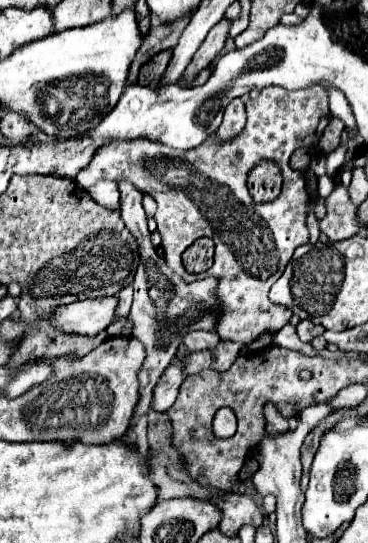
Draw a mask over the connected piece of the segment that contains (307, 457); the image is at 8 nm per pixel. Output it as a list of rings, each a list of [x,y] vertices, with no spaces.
[[[337,409],[335,414],[331,414],[327,420],[323,420],[303,442],[301,446],[301,462],[303,462],[303,476],[301,476],[301,488],[305,490],[307,488],[307,482],[309,482],[309,468],[311,468],[311,462],[313,462],[313,456],[319,448],[319,442],[321,442],[321,436],[331,430],[335,426],[335,422],[339,422],[344,416],[346,409]]]

